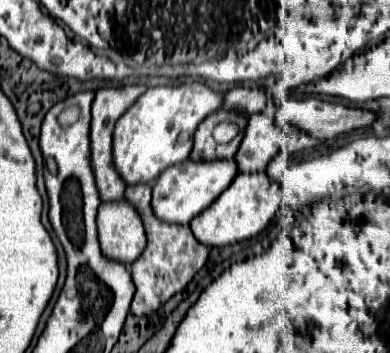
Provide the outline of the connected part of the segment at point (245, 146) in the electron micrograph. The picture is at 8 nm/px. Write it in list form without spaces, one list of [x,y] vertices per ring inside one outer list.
[[[268,114],[248,116],[246,132],[240,148],[234,156],[238,172],[262,172],[268,162],[284,144],[284,132],[276,126],[276,120]]]

